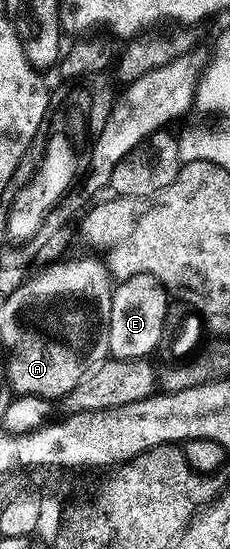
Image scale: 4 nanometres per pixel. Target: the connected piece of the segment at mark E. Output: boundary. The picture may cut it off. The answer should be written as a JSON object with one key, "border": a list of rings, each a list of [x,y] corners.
{"border":[[[149,273],[133,275],[119,281],[113,297],[111,352],[116,358],[134,357],[147,359],[163,341],[167,329],[167,312],[171,309],[169,290],[158,278]]]}

